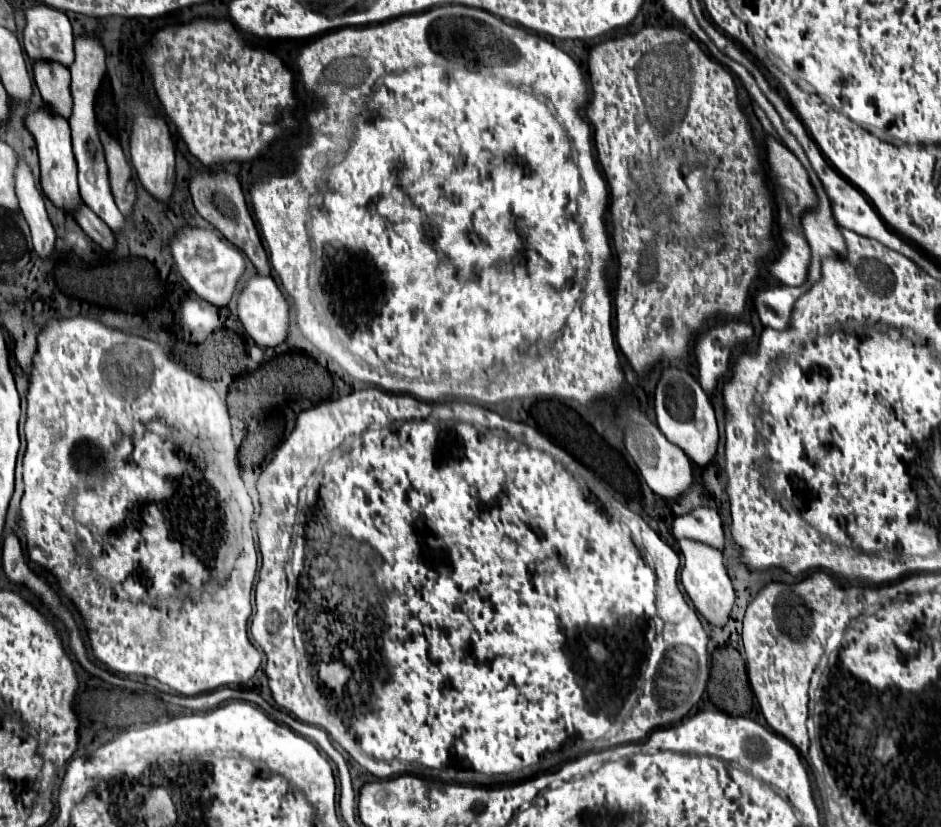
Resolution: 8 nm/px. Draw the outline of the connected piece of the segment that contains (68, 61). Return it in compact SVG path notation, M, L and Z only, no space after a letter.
M42 4L28 8L24 48L36 62L58 62L70 68L74 62L74 34L66 14Z

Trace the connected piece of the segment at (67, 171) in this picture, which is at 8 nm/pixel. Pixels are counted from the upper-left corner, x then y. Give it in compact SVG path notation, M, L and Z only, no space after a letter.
M44 108L44 110L28 116L26 126L34 134L38 154L40 154L40 170L42 170L40 186L42 186L42 192L60 210L74 214L82 206L82 198L78 192L78 168L76 168L76 160L74 160L74 152L72 152L68 122L60 116L52 116L52 112L48 108Z

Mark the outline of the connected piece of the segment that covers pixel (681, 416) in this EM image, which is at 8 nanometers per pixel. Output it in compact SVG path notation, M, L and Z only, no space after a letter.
M666 368L662 372L660 382L656 384L656 418L660 420L660 430L662 434L678 446L694 464L698 466L708 466L718 448L718 426L716 426L716 416L714 408L700 388L700 384L680 368Z

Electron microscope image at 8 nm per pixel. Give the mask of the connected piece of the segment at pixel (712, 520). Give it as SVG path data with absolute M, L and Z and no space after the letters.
M696 508L686 516L678 516L674 520L674 536L688 538L702 544L708 544L716 550L724 550L724 532L722 520L712 508Z

